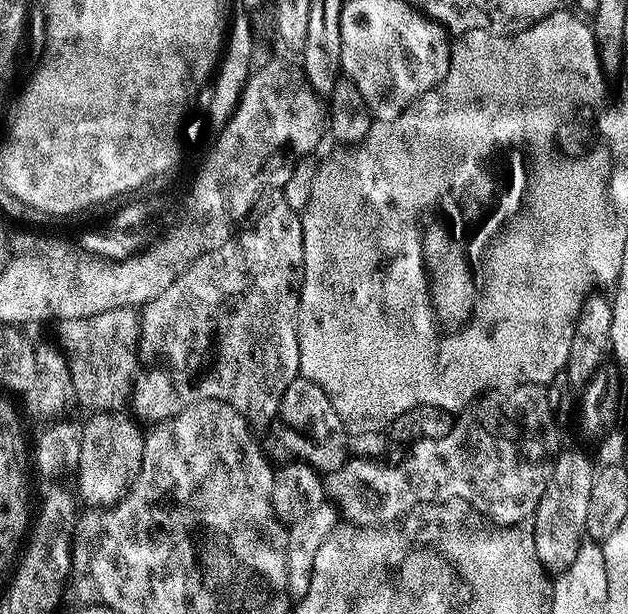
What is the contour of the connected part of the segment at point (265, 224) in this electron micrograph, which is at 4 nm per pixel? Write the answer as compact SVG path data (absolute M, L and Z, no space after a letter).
M266 190L258 195L258 202L250 211L244 225L220 248L200 256L172 284L160 292L152 301L147 302L140 310L140 329L138 332L138 361L140 369L134 379L132 391L133 417L139 423L157 424L176 416L186 406L204 400L220 400L226 402L255 431L265 431L274 422L280 408L280 400L284 400L284 392L288 392L288 384L300 377L300 344L298 343L298 297L302 291L302 269L304 268L304 248L302 247L302 216L293 210L282 190Z

